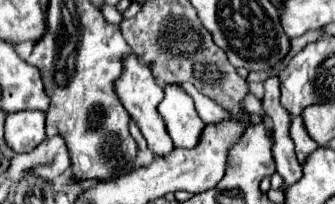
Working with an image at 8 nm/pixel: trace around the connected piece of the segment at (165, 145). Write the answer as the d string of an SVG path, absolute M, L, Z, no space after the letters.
M132 54L126 58L126 68L120 76L120 80L116 82L116 94L120 96L124 108L130 112L130 116L136 120L136 124L140 126L146 142L148 142L148 148L156 154L156 156L166 156L168 152L172 152L174 144L172 144L172 138L168 136L166 128L164 128L164 120L158 112L158 102L164 98L164 90L156 84L152 72L142 64L138 64L138 58Z

